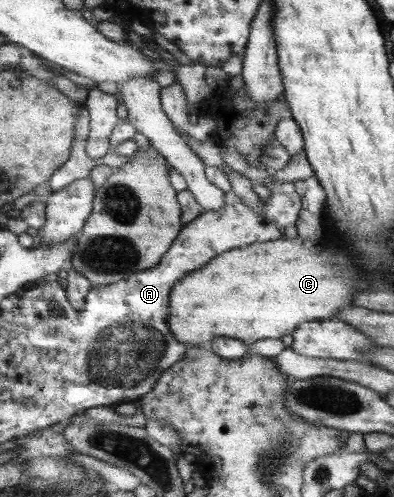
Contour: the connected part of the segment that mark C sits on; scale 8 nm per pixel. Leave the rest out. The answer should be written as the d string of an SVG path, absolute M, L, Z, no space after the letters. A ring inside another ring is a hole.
M301 239L251 244L216 256L207 267L191 272L177 283L171 289L168 324L175 339L187 347L211 346L219 337L233 338L249 346L259 340L293 336L300 324L309 321L331 319L340 308L352 306L351 296L355 290L361 290L359 284L371 282L357 270L353 256L341 246L335 250L319 248L315 254L305 248Z

